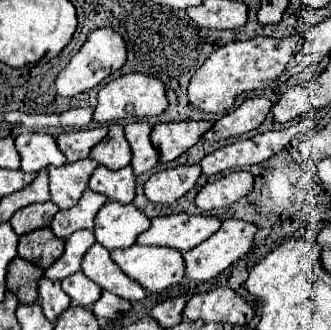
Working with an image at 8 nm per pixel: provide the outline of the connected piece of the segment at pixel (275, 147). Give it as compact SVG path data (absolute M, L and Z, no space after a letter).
M304 119L296 125L290 125L286 129L278 129L278 131L266 131L260 135L254 135L252 139L238 139L210 155L206 155L200 165L202 165L202 173L208 177L214 177L222 171L230 171L230 169L246 169L250 165L262 163L266 159L270 159L272 155L280 153L284 149L284 145L288 145L292 141L292 137L306 133L308 129L314 127L312 119Z

